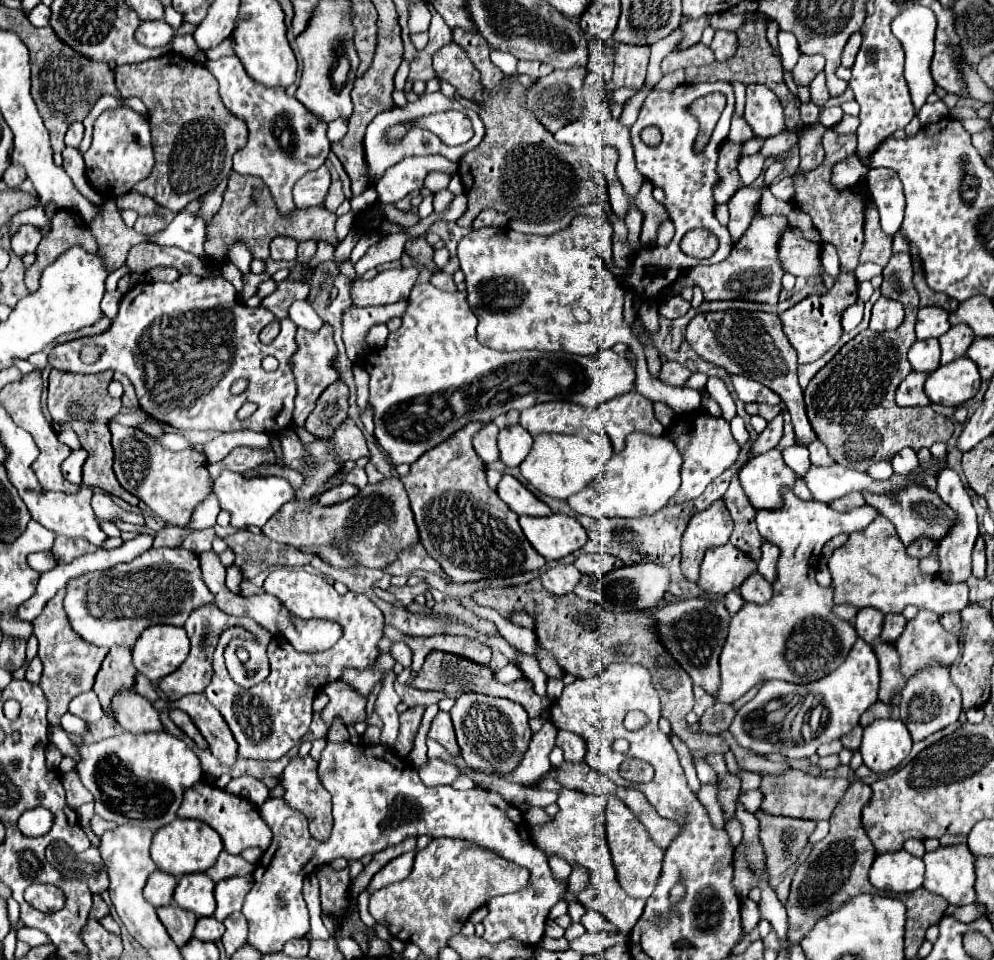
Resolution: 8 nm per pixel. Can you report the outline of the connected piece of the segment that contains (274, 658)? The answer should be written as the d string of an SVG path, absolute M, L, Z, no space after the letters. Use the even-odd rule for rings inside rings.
M273 570L263 584L263 588L281 601L283 606L296 617L304 620L319 616L339 622L343 626L343 636L339 642L320 653L295 652L284 638L273 637L267 649L270 674L251 690L239 688L223 662L223 650L231 638L254 639L243 628L229 628L221 634L219 644L213 654L213 680L205 690L209 702L223 714L227 720L237 744L241 758L253 760L279 760L285 756L309 730L313 716L313 698L315 694L335 680L341 680L343 670L347 668L373 668L379 658L379 640L383 636L383 614L381 610L365 596L347 592L345 596L337 594L335 588L319 576L313 576L305 570ZM317 578L317 584L315 584Z

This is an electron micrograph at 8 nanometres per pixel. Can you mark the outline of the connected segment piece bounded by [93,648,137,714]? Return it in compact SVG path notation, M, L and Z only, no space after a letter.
M111 648L109 654L103 660L103 666L99 674L95 676L93 690L97 692L103 710L109 714L111 698L121 688L133 688L135 684L135 666L131 662L131 650L129 648Z

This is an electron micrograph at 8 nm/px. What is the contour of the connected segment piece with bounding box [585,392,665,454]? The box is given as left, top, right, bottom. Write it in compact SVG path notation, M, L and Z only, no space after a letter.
M637 392L623 394L619 398L613 398L611 402L605 402L603 406L597 406L595 410L589 410L585 416L585 428L597 434L607 434L611 438L615 454L625 448L625 438L631 432L647 432L651 436L661 436L665 428L659 424L659 420L653 414L653 402Z

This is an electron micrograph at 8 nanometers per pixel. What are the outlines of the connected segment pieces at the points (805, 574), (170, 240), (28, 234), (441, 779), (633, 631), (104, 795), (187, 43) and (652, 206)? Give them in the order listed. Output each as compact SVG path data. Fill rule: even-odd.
M785 490L783 496L785 504L781 510L757 510L757 528L763 540L781 550L773 598L761 606L751 602L743 604L731 618L729 636L719 658L719 702L735 702L763 680L809 684L825 678L841 666L857 640L855 628L841 618L835 618L831 610L833 588L823 588L815 580L817 558L829 538L867 528L879 516L877 510L865 504L849 512L835 512L821 502L803 502L789 490Z
M193 200L187 204L185 210L181 210L175 220L161 232L149 234L147 242L157 246L177 246L185 252L191 252L199 258L205 258L205 222L195 216L199 206L199 200Z
M23 226L17 230L17 234L11 238L11 250L13 254L17 254L19 258L23 258L25 254L31 254L37 250L41 240L41 232L35 226Z
M427 760L425 766L419 768L419 776L427 786L451 785L459 774L463 772L455 764L443 760Z
M535 578L521 586L507 586L507 588L485 588L471 594L471 598L481 604L499 610L501 614L511 610L525 610L535 618L535 634L539 644L553 652L557 662L567 674L577 678L587 678L601 672L605 666L613 662L637 662L651 672L655 690L661 698L661 716L671 722L671 730L683 738L683 742L695 750L701 748L705 752L727 752L729 746L719 736L711 738L709 734L693 734L685 716L693 710L693 684L689 674L671 658L671 654L663 648L657 640L655 628L649 622L647 614L639 612L605 612L603 604L585 602L575 594L553 596L543 590L541 580Z
M123 732L113 738L79 746L81 764L77 768L83 786L95 798L95 812L115 824L131 824L157 830L177 818L183 792L203 778L195 752L167 732Z
M185 34L185 36L175 36L173 38L173 52L183 56L183 58L193 58L199 52L199 46L195 44L193 34Z
M643 180L643 186L637 194L637 206L645 216L643 230L641 230L641 244L645 248L653 248L655 240L657 240L657 228L669 216L667 216L665 208L651 196L651 182L649 180Z

